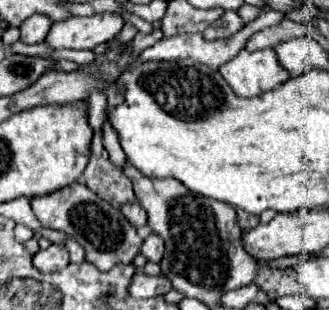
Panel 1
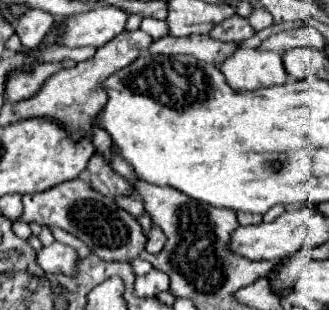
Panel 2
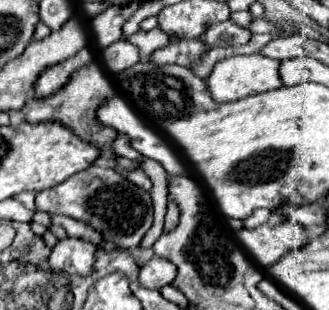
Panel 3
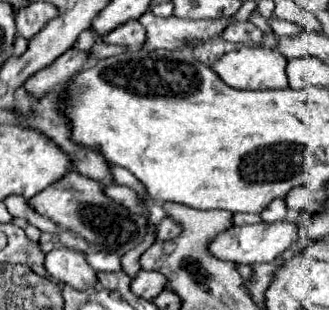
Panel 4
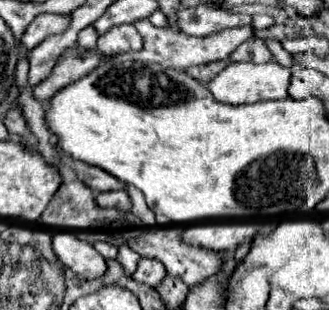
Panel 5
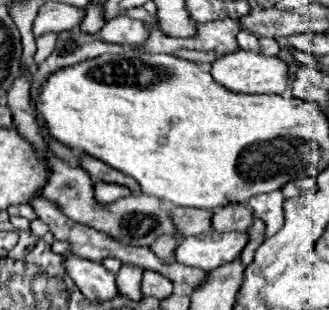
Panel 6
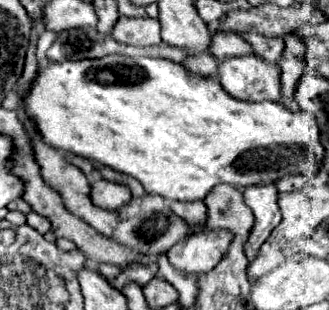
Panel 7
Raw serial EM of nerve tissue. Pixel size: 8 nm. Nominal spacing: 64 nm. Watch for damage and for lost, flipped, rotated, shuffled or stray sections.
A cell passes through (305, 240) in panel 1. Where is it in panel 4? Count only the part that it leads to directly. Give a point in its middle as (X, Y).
(260, 244)

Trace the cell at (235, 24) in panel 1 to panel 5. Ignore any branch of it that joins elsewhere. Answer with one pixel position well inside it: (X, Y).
(252, 51)

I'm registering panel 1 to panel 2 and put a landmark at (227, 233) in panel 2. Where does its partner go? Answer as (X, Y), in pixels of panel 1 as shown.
(228, 232)

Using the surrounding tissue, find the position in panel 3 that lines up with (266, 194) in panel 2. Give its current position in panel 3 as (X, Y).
(245, 200)

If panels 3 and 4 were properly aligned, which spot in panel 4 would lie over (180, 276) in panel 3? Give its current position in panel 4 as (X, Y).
(170, 283)

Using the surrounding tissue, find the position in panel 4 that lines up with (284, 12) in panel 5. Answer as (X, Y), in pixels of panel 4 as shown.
(283, 1)

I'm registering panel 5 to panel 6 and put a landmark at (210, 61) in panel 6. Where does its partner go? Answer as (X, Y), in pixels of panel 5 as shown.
(210, 80)

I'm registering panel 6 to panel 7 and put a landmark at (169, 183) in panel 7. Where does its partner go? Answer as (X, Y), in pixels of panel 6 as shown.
(174, 186)

